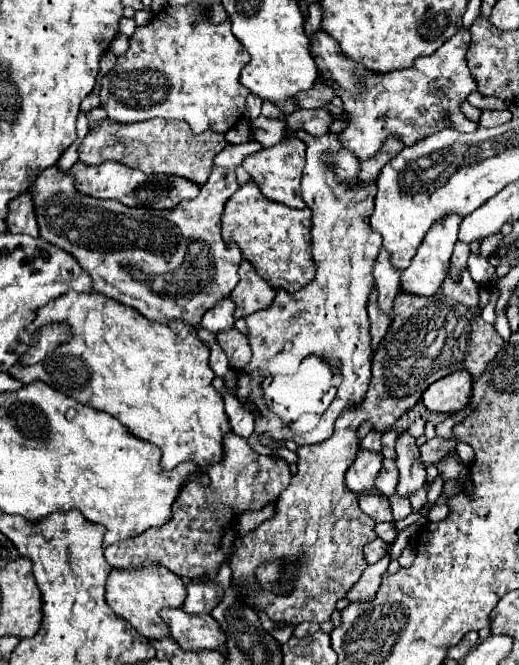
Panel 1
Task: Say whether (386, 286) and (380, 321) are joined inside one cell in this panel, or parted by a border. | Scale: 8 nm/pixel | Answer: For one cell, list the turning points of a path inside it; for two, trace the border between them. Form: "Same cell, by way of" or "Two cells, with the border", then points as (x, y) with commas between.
Two cells, with the border (375, 290), (378, 293), (379, 309), (381, 311), (387, 312), (388, 314), (391, 313)

